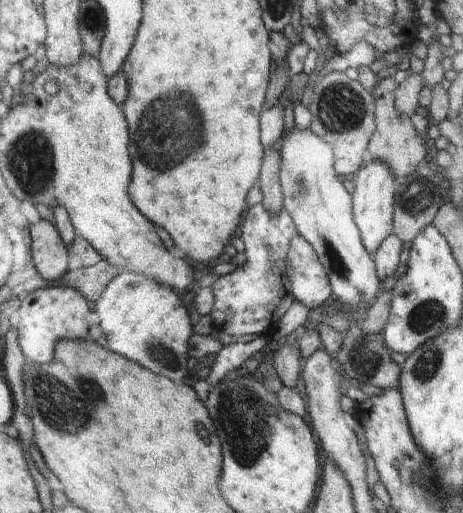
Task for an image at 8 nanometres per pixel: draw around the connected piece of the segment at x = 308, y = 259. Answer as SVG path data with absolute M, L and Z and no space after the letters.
M302 237L292 239L288 253L288 276L293 296L309 310L326 303L333 287L311 243Z

